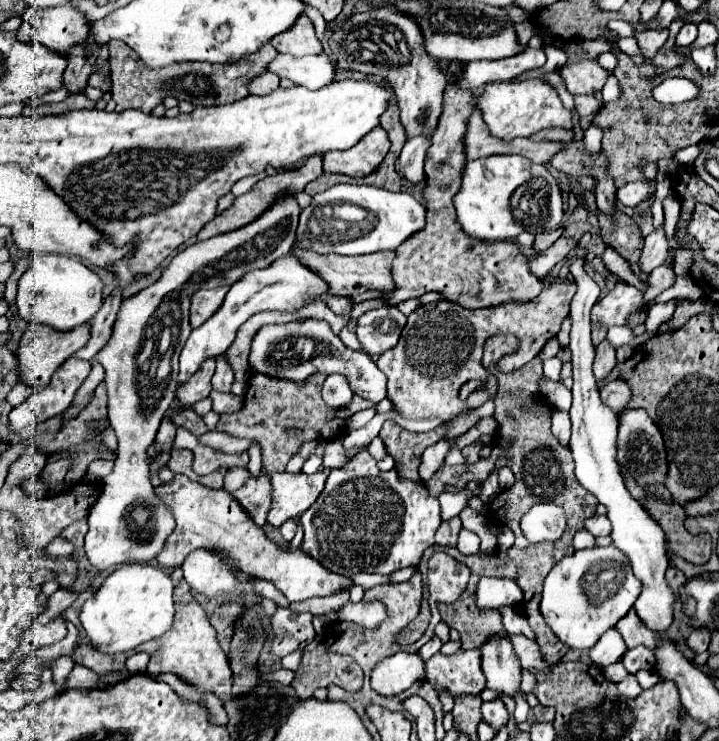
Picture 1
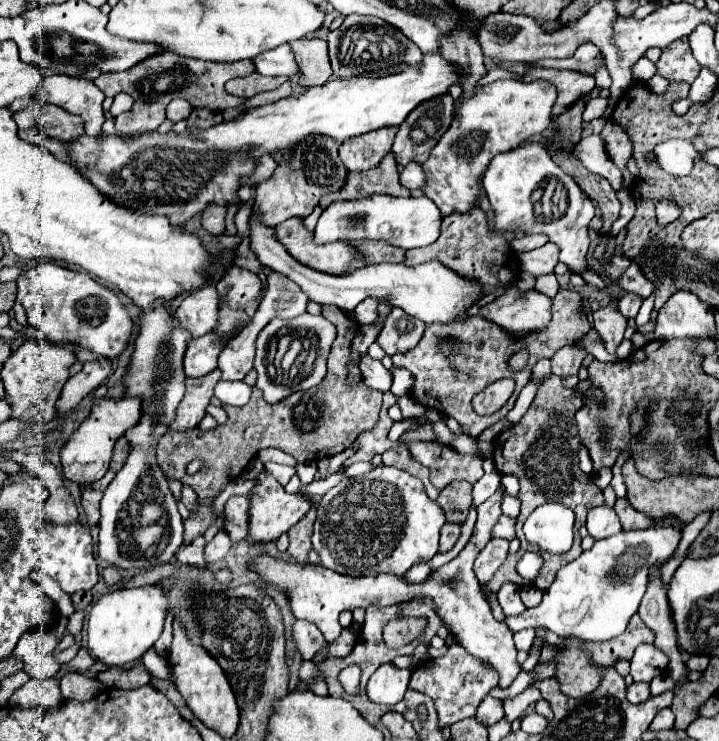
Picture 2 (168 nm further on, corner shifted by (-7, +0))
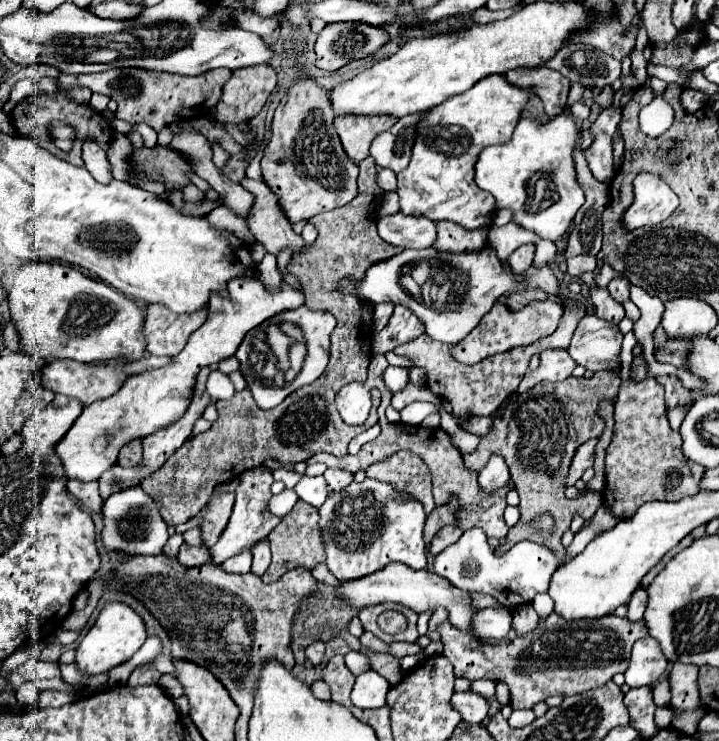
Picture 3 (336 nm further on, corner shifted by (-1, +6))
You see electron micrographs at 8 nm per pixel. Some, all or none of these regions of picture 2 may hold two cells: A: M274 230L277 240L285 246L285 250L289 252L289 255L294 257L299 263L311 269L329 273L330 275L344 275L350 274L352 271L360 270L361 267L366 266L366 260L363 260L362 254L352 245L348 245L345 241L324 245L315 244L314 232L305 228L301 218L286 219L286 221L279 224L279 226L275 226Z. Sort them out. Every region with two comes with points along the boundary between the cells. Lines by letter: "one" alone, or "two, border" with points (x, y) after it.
A: one

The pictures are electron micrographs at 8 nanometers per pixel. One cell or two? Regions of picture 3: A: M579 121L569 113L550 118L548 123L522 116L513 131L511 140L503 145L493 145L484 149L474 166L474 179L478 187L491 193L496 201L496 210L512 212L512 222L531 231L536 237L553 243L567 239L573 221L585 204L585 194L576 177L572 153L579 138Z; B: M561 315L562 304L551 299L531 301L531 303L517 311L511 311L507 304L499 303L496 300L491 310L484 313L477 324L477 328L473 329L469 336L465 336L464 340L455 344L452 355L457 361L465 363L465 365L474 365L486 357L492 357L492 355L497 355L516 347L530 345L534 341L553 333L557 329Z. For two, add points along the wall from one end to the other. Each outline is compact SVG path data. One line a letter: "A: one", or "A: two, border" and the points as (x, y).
A: one
B: one

